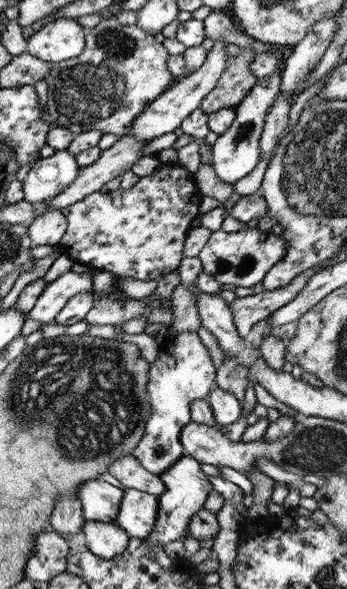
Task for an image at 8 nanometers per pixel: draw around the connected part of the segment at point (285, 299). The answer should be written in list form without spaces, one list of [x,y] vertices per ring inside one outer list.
[[[324,264],[319,268],[307,269],[306,272],[299,273],[292,279],[290,285],[284,285],[282,289],[264,290],[258,295],[242,297],[242,299],[236,297],[229,307],[233,313],[238,335],[245,338],[256,322],[267,319],[277,309],[294,300],[296,295],[304,290],[304,286],[313,275],[330,266],[330,264]]]

